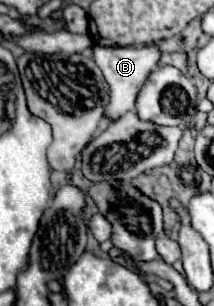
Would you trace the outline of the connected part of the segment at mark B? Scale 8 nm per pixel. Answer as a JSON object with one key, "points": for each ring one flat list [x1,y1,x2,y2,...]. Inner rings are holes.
{"points":[[95,45,93,47,93,59,99,65,99,69,103,71,109,87,111,87,111,101,107,105,105,115,109,119,119,119,123,113,135,109,135,97,139,95,139,89,143,89,143,81,147,81,147,77,151,75,151,69,155,69,159,65,161,59,161,51,159,45,145,45,145,47,101,47]]}

